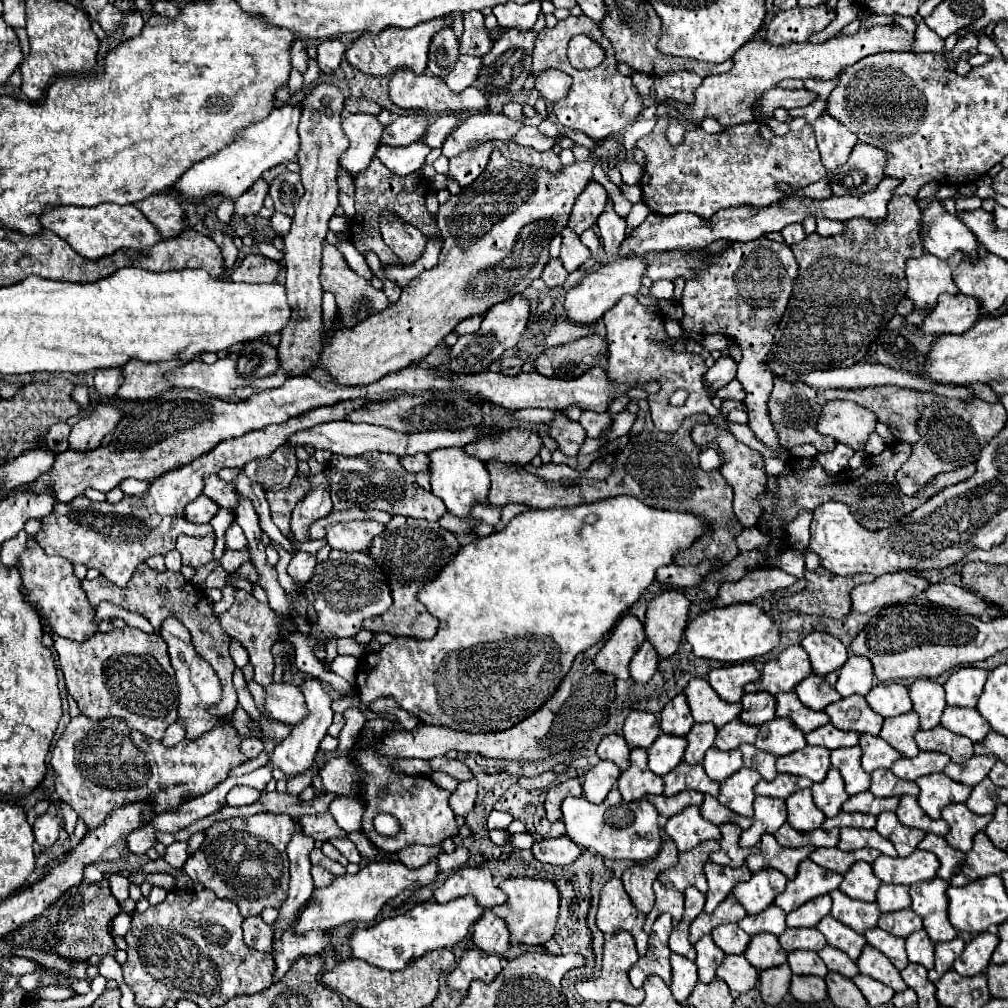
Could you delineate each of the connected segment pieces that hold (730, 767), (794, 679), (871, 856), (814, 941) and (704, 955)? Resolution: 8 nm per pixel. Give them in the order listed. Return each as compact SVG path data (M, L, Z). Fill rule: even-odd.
M716 747L708 749L702 767L706 769L706 775L718 783L722 783L726 777L742 769L742 753L736 751L720 751Z
M790 645L778 657L764 663L760 679L744 685L744 691L768 691L770 695L776 695L780 691L792 691L810 673L812 669L806 651L800 645Z
M838 847L834 849L814 849L814 853L810 855L810 859L814 863L818 863L820 867L826 867L830 871L836 873L846 873L850 869L852 863L856 861L866 861L866 863L874 863L874 859L880 855L878 849L860 849L860 851L840 851Z
M786 929L784 935L778 937L780 945L786 951L796 951L796 949L810 949L810 951L820 951L826 947L826 937L818 929Z
M704 935L696 945L696 965L698 965L698 979L702 983L710 983L716 977L716 969L724 959L724 953L716 947L710 935Z

